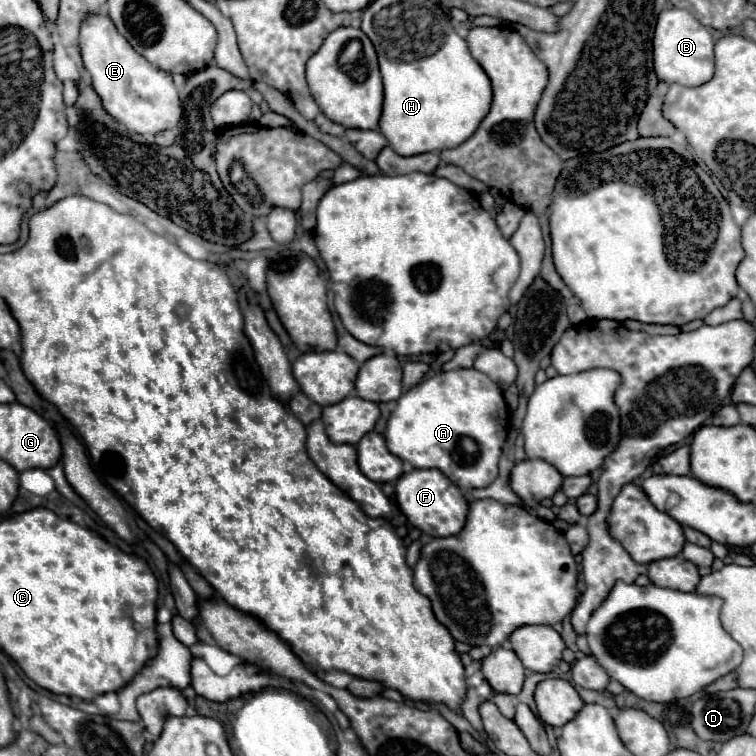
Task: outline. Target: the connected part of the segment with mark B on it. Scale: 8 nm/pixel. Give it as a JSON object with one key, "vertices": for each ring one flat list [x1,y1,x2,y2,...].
{"vertices":[[679,8,663,10,657,18,655,36,653,36,653,68,655,68,657,78,667,82,667,84,677,82,677,84,683,84,683,86,701,86,701,84,709,82,713,78,713,68,715,68,711,32,687,10,679,10]]}

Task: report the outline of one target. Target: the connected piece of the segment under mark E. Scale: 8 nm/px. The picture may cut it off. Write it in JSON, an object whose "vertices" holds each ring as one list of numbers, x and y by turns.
{"vertices":[[103,14,85,16,81,24,79,48,83,64,91,74,95,92,101,96,105,110,123,124,129,132,137,134,157,134,175,128,181,120,181,100,173,84,173,76,165,70,155,68,143,56,139,56,131,44,117,32,113,20]]}

